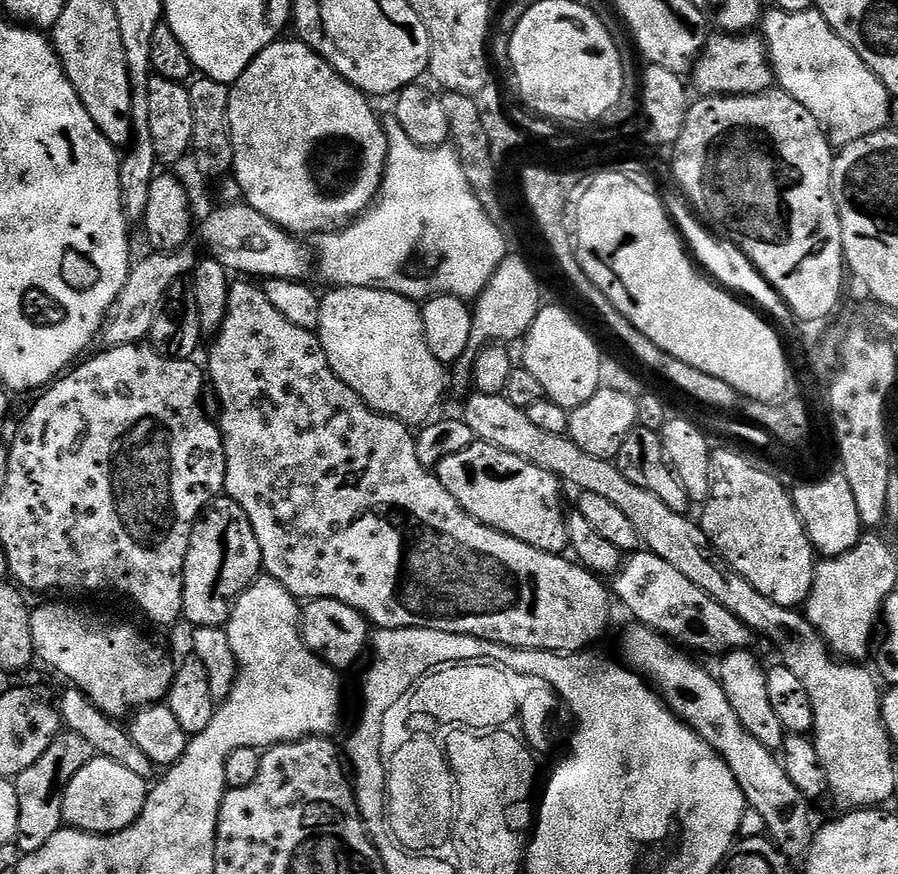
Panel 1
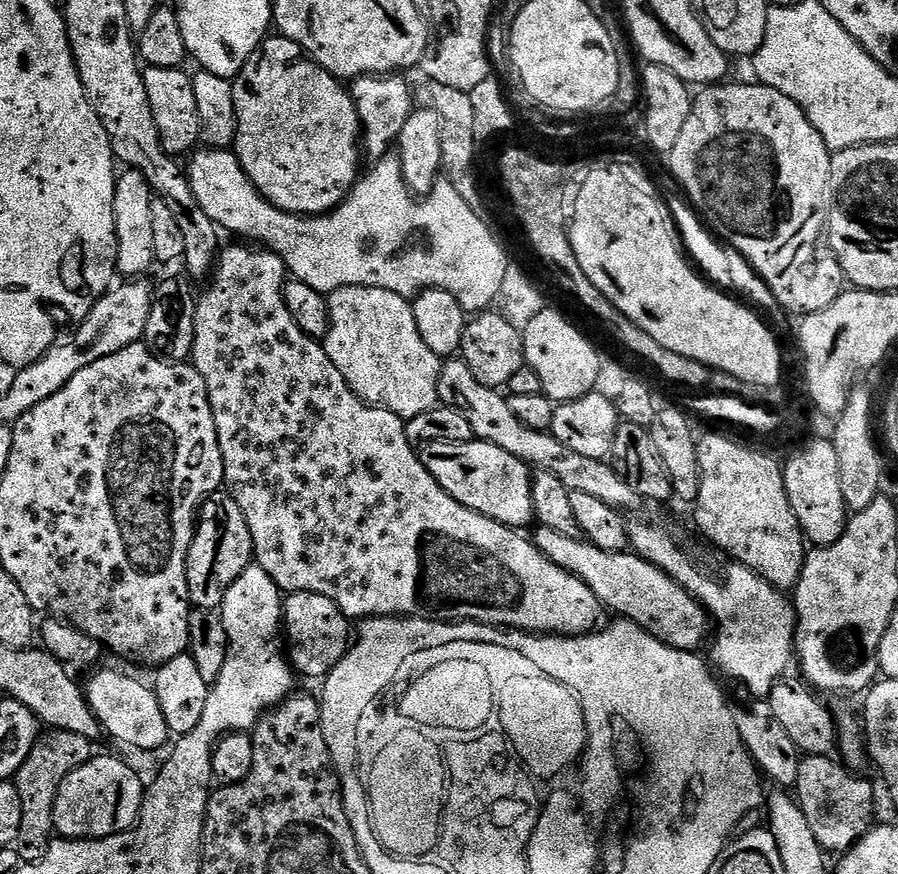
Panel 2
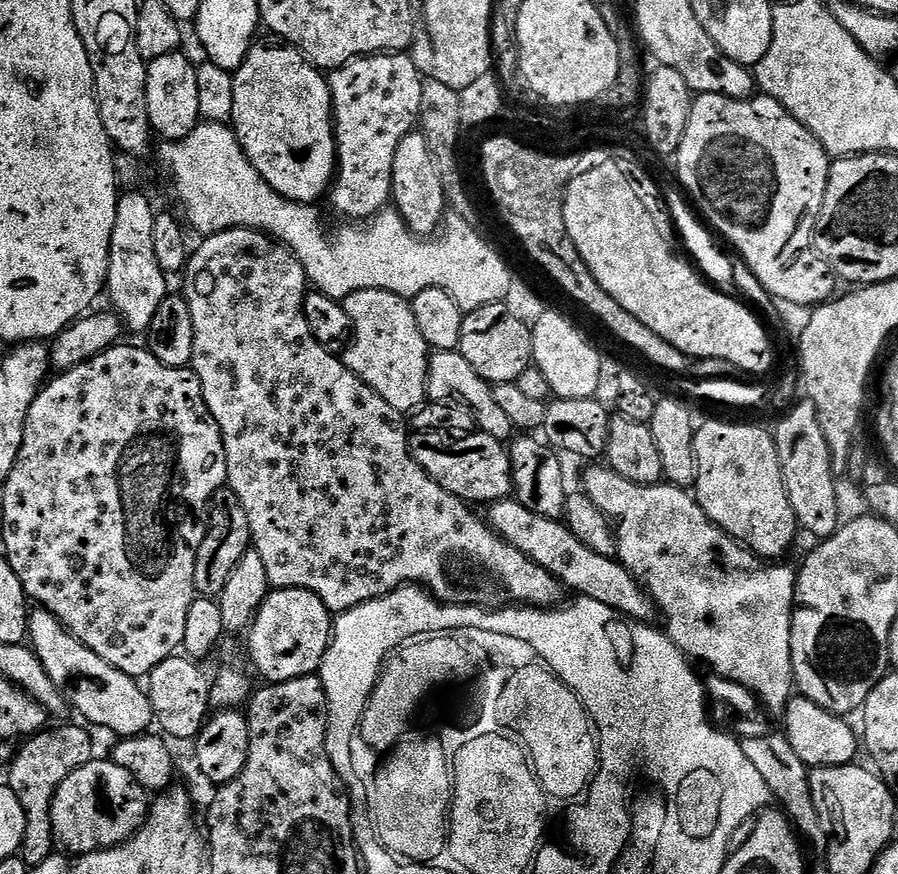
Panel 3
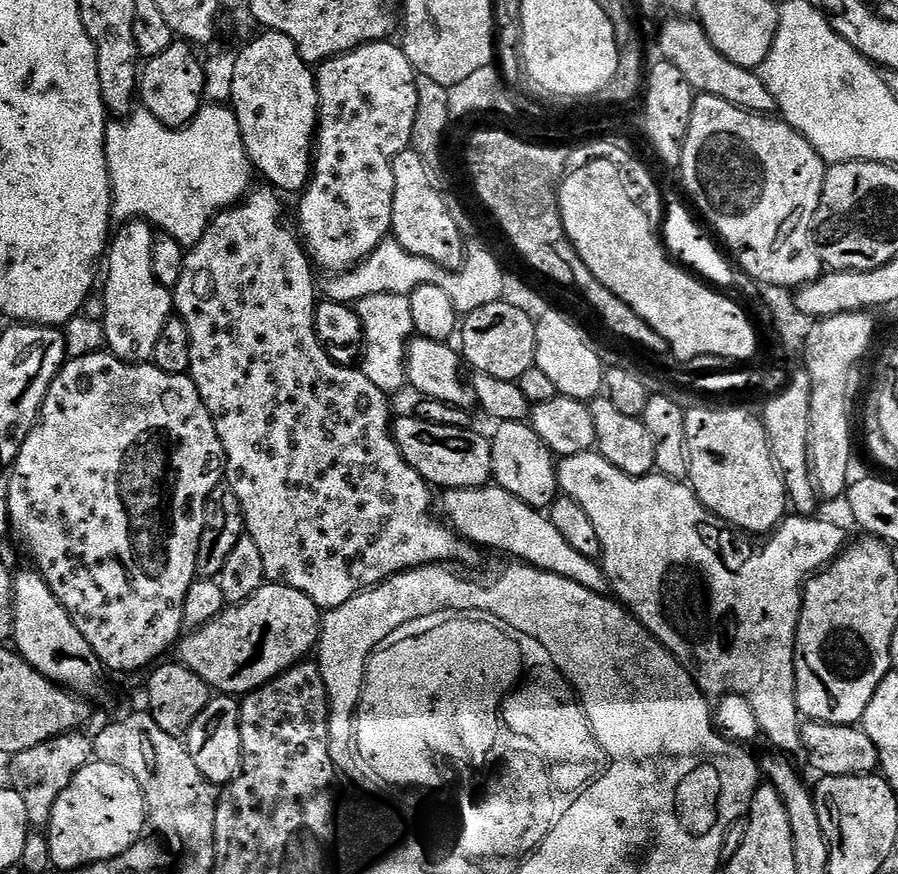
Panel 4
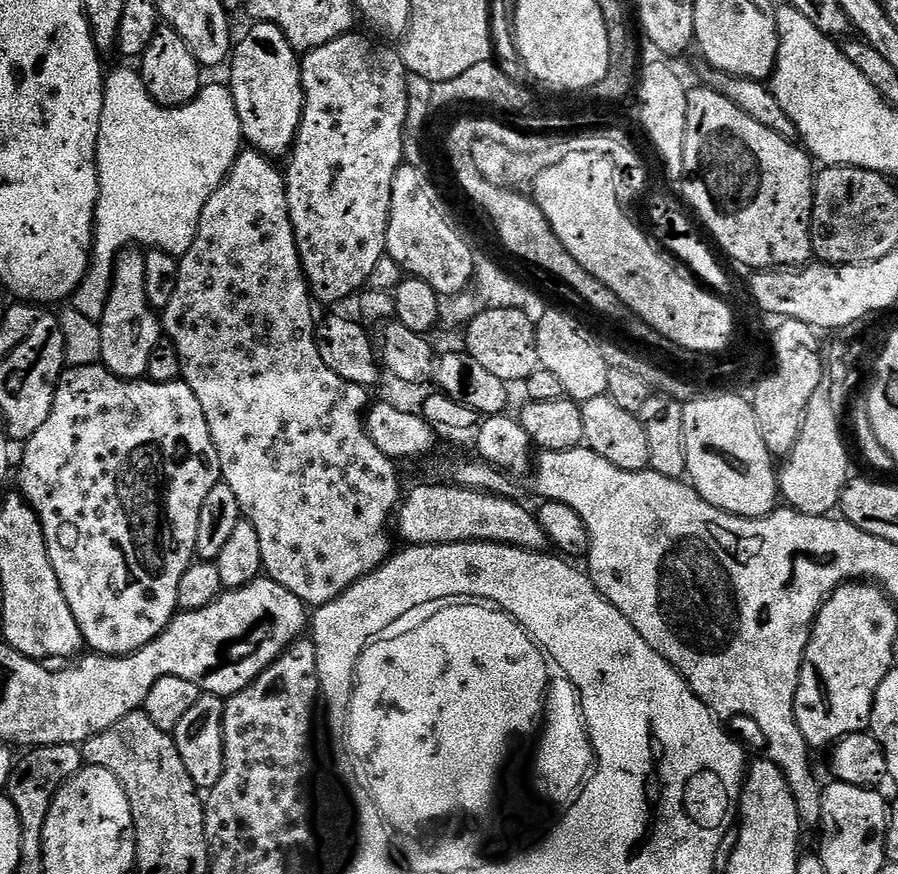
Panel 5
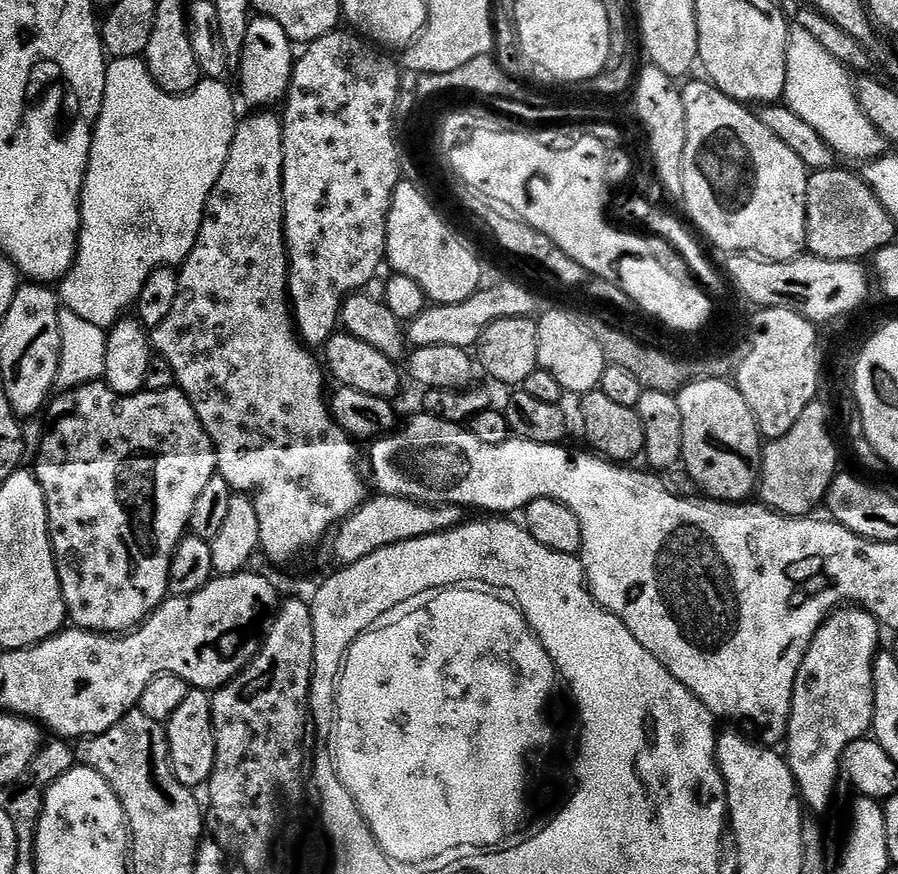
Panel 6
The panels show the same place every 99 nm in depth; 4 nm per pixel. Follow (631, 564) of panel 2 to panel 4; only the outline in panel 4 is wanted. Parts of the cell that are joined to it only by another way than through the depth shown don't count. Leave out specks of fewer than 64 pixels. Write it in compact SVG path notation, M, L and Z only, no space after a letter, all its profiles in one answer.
M495 486L445 488L438 496L438 512L448 527L469 545L501 552L508 556L504 558L558 574L558 578L570 578L570 582L578 582L578 586L586 586L591 592L604 594L609 591L608 579L597 561L573 550L541 509L526 506L506 490Z

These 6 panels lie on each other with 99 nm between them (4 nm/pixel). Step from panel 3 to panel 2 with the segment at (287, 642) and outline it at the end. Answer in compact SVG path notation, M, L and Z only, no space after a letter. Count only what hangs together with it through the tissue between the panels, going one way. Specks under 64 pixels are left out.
M294 592L284 600L283 631L286 634L288 632L287 651L290 653L290 662L308 676L324 678L338 667L350 647L348 627L348 617L342 614L333 600L322 594Z

